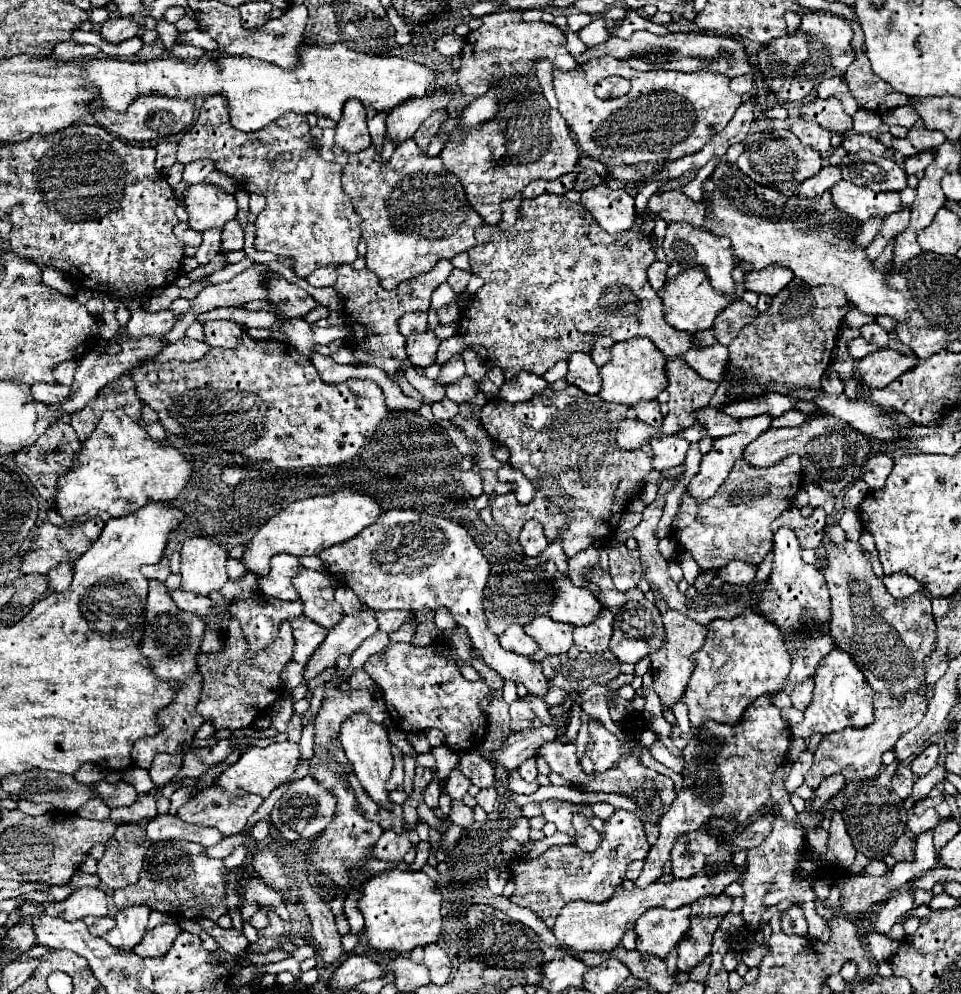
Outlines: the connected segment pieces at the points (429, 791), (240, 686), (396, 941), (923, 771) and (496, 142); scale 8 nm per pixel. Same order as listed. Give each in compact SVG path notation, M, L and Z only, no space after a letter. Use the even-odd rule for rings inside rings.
M434 774L434 778L430 780L430 784L424 790L424 802L426 802L428 808L436 808L438 798L440 798L440 784L438 784L438 776Z
M232 618L230 626L224 636L224 650L216 654L200 654L198 656L198 672L202 674L202 694L196 704L196 712L210 722L216 730L222 728L246 728L250 722L270 704L274 704L282 690L280 690L280 672L284 666L292 660L292 650L294 650L294 636L290 630L290 622L282 622L278 638L262 650L262 654L249 658L246 655L247 642L242 632L241 626Z
M398 868L378 872L360 884L358 910L366 920L362 934L372 950L378 952L390 950L406 954L416 946L436 942L442 930L440 904L442 904L440 888L424 872Z
M930 744L930 746L910 764L910 770L914 772L916 778L922 778L922 776L926 776L932 768L936 768L938 758L940 758L940 746L938 746L938 744Z
M518 94L510 104L506 104L500 112L498 118L494 118L494 122L486 122L486 126L478 126L474 130L466 130L464 138L460 142L450 142L450 146L444 146L444 150L440 152L442 164L448 172L452 172L464 186L466 198L470 202L470 206L482 216L482 220L486 224L498 224L502 220L502 208L500 204L508 198L512 198L514 194L522 192L532 180L556 180L562 174L574 172L574 166L578 164L578 146L574 144L574 140L568 134L568 126L566 120L560 116L558 110L552 110L546 102L546 98L542 94ZM508 144L514 144L514 164L504 164L502 168L494 168L490 164L492 156L498 158L508 158Z

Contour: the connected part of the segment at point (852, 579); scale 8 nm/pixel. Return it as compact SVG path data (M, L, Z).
M846 542L844 546L836 546L836 544L824 546L822 564L824 564L824 578L828 582L830 600L832 600L832 620L828 628L834 646L850 654L850 658L862 670L866 682L874 692L886 690L894 694L894 698L902 698L902 694L908 690L920 690L926 676L924 658L930 656L936 648L936 622L932 616L930 600L920 592L910 594L906 598L894 598L892 594L888 594L882 580L878 580L872 572L870 552L862 550L858 542Z

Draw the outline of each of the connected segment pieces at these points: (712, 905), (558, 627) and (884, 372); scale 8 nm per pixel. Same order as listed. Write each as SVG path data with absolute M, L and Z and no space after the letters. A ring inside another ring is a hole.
M726 894L706 896L691 905L690 932L678 944L678 972L690 972L710 954L712 936L730 908L732 898Z
M538 616L538 618L534 618L530 624L524 626L524 630L540 646L540 650L534 656L530 656L530 658L536 658L538 662L548 658L548 656L566 654L570 650L570 646L572 646L574 626L572 624L554 622L550 616Z
M884 348L858 360L858 372L868 388L886 388L892 380L910 370L914 362L916 356L904 356L896 350Z

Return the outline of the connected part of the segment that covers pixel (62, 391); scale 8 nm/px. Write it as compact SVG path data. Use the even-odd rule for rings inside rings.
M44 382L32 384L32 396L40 402L46 402L46 404L58 404L58 402L62 402L62 398L66 398L66 394L70 394L68 386L44 384Z

